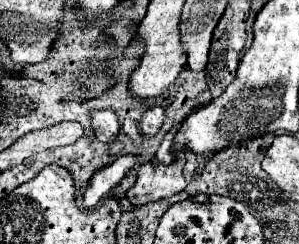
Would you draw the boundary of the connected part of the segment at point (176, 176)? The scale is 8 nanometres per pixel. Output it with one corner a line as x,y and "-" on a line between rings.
177,158
169,166
157,166
157,168
153,168
151,164
139,166
137,182
127,192
127,200
133,206
143,206
147,202
169,198
179,190
185,190
187,182
183,178
183,166
185,166
183,158

